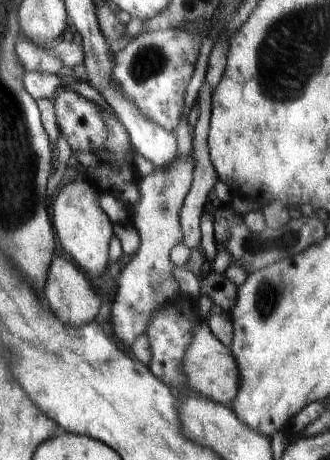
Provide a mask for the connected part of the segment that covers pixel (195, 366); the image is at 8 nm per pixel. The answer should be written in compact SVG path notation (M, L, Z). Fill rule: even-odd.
M199 316L198 324L195 341L187 351L184 371L188 373L188 379L191 380L192 387L195 388L193 394L204 395L215 403L228 405L228 403L235 401L236 395L241 389L239 363L235 359L232 349L212 334L205 319Z

